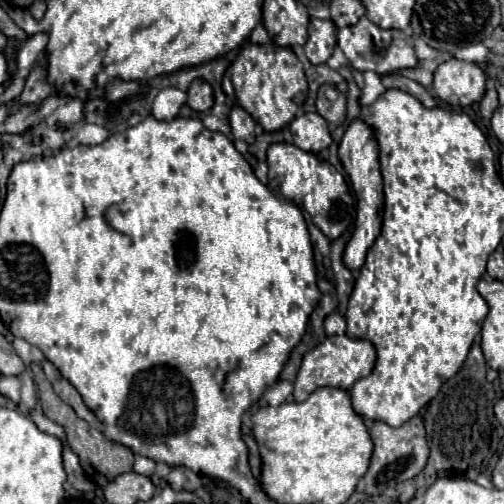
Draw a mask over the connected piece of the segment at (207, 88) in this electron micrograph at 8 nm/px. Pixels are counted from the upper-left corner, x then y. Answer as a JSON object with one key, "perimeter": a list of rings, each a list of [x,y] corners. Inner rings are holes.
{"perimeter":[[[195,79],[187,91],[187,103],[195,111],[209,111],[213,107],[213,89],[205,79]]]}

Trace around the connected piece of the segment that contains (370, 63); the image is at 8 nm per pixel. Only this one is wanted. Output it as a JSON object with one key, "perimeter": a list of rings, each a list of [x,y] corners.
{"perimeter":[[[367,17],[359,19],[357,25],[339,29],[337,33],[337,45],[345,53],[345,57],[351,61],[353,69],[357,71],[375,71],[379,75],[387,75],[397,69],[415,67],[417,55],[413,51],[413,39],[397,29],[381,29],[375,23],[371,23]]]}

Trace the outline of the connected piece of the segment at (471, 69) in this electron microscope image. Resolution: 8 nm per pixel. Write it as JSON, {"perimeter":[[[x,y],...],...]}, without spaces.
{"perimeter":[[[449,59],[435,69],[433,93],[451,107],[465,107],[485,93],[485,73],[475,63]]]}

